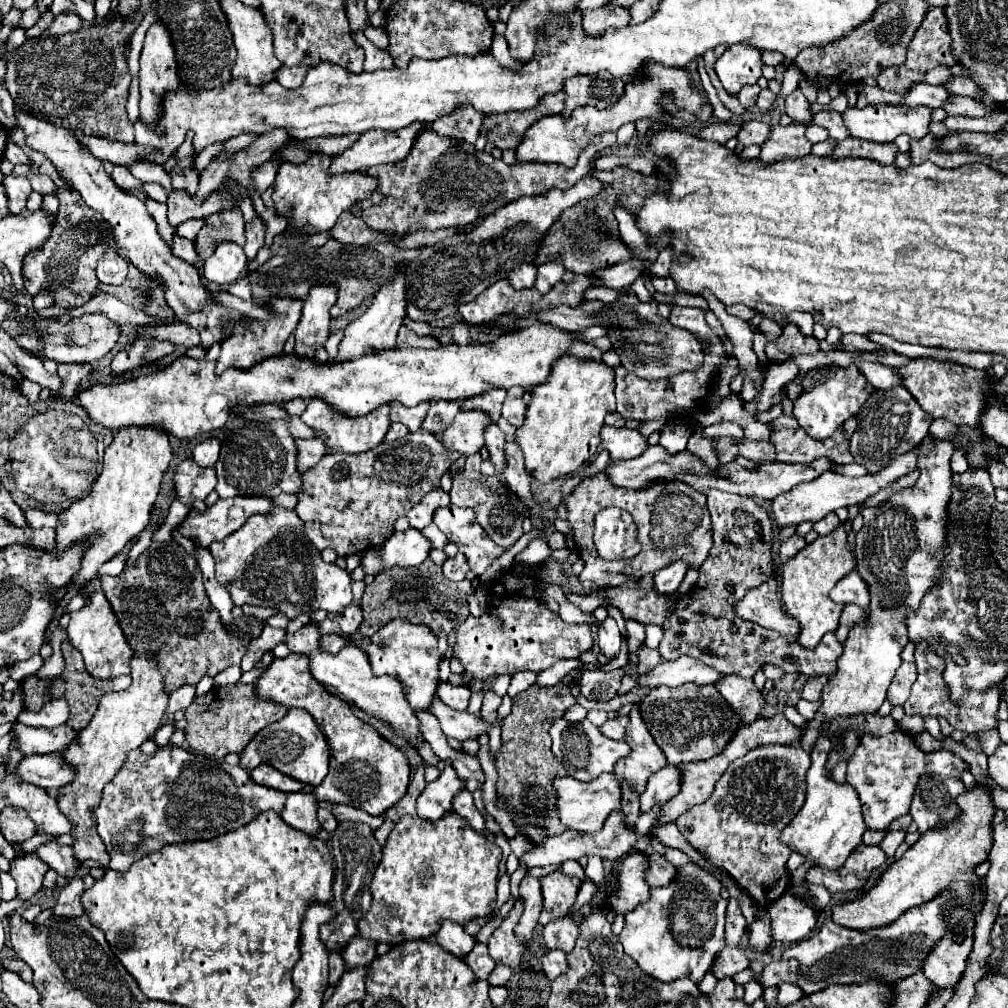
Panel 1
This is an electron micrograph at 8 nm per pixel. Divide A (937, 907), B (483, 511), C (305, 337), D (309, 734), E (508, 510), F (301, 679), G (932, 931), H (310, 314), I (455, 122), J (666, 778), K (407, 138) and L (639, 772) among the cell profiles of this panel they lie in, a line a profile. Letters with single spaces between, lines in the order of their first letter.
A G
B E
C H
D
F
I
J
K
L

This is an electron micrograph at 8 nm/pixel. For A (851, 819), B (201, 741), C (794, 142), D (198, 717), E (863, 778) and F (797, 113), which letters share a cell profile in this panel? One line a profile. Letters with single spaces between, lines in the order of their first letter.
A
B D
C
E
F

